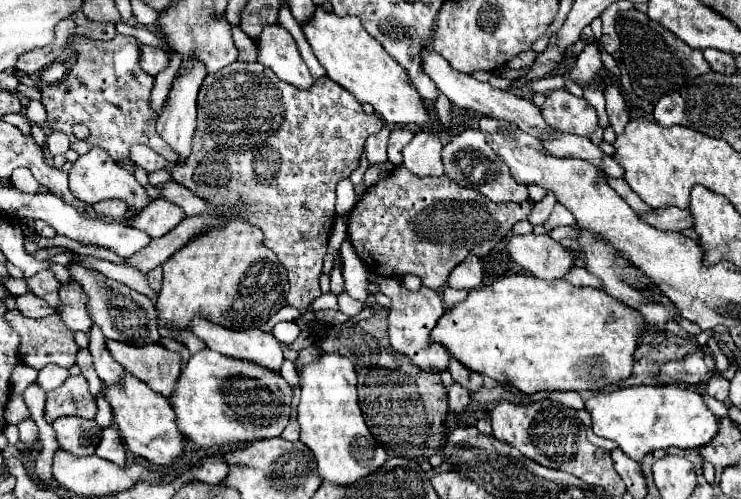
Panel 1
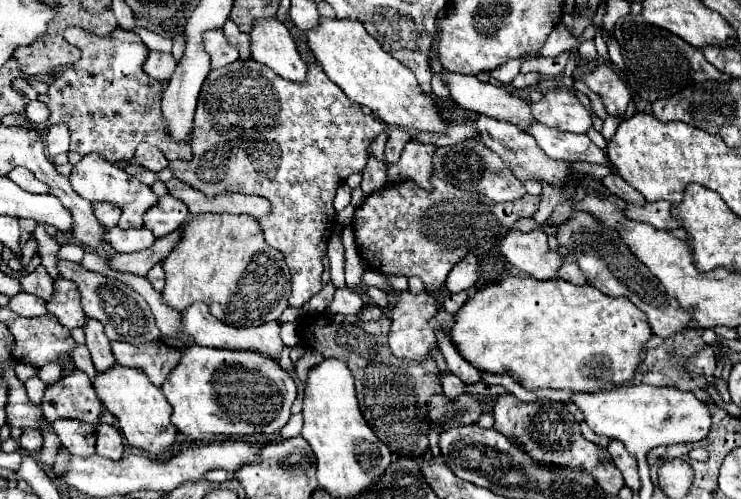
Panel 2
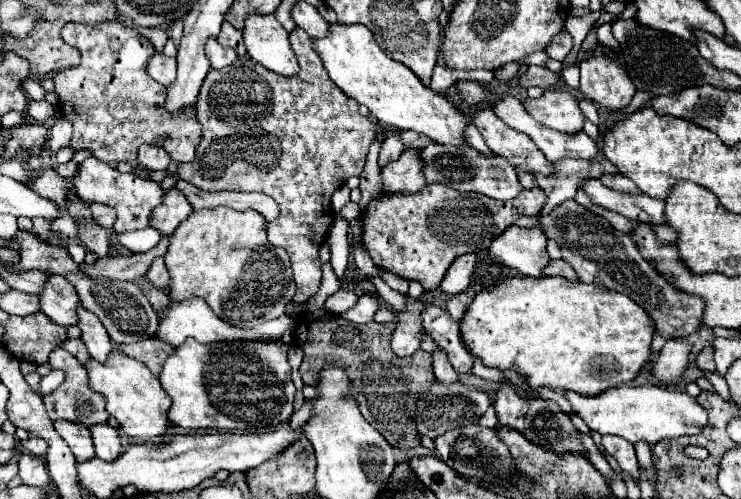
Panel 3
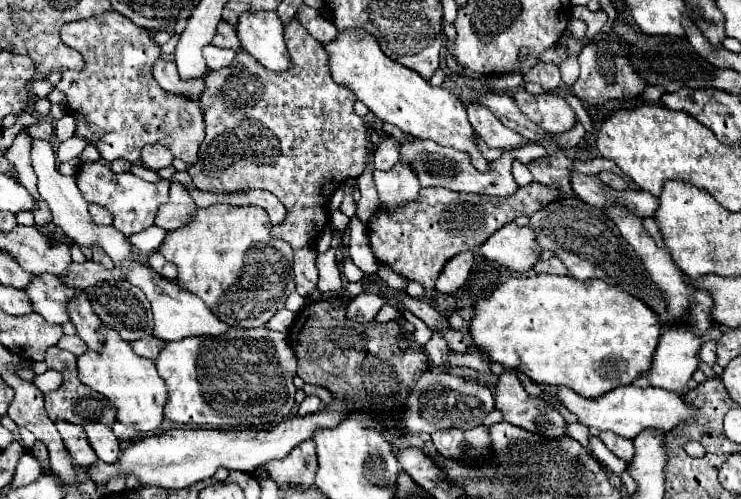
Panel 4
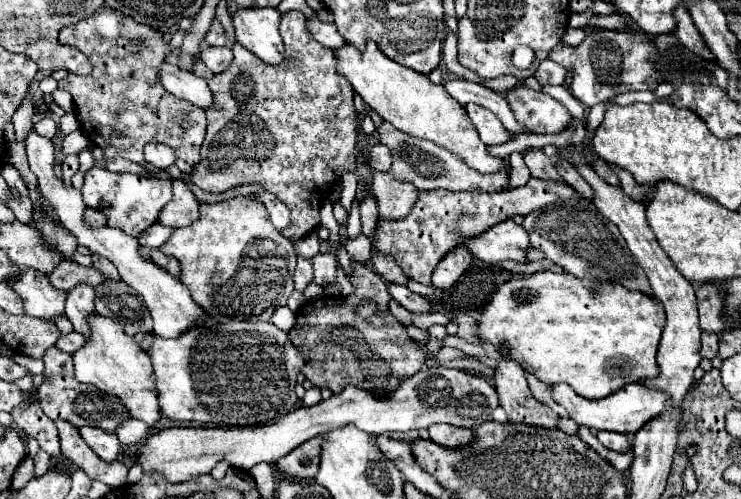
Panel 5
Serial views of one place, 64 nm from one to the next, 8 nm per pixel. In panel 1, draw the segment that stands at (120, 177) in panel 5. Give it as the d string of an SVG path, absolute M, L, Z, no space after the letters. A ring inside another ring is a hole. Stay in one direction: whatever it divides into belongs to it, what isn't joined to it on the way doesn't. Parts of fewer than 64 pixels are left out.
M92 148L88 154L80 156L72 170L68 172L70 176L70 190L72 194L76 194L76 198L88 202L88 204L96 204L96 200L106 200L106 198L118 198L118 200L124 200L128 204L128 208L134 212L126 218L126 224L136 216L140 214L140 210L144 206L150 204L150 196L146 194L146 188L140 186L136 182L136 178L132 176L132 172L128 172L126 168L120 168L114 160L106 158L106 152L102 148Z

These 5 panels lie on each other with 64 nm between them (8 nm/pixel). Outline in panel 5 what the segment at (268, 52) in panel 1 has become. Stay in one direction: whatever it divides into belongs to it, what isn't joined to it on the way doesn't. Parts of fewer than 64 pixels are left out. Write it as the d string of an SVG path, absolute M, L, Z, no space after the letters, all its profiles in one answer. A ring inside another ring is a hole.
M240 8L232 14L236 40L270 64L280 64L284 44L278 32L280 12L276 8Z

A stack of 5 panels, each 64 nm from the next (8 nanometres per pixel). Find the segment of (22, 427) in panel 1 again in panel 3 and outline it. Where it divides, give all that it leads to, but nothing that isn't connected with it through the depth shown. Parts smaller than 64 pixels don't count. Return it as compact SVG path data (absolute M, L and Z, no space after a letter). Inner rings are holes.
M30 436L30 440L28 442L22 442L22 446L30 452L30 454L34 454L34 456L44 456L46 454L46 442L42 440L42 438L38 438L38 436Z

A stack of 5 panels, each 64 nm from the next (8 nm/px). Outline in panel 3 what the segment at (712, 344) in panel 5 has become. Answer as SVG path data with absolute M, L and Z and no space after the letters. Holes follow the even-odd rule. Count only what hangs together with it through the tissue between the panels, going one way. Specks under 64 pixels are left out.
M706 346L706 348L696 356L696 364L698 364L702 370L714 372L714 370L716 370L716 364L714 364L714 348L712 348L712 346Z

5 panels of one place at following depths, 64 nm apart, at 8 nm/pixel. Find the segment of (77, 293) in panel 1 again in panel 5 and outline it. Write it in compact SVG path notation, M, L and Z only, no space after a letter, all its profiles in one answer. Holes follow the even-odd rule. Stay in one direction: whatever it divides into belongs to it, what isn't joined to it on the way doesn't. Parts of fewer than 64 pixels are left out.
M20 270L20 278L6 282L24 302L24 314L52 320L64 314L66 292L54 288L46 274L36 274L36 270Z

